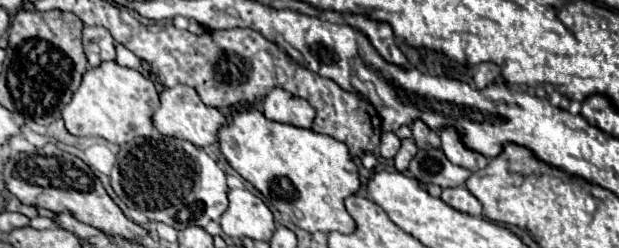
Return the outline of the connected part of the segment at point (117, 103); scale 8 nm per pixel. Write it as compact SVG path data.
M116 61L102 63L84 73L84 79L72 97L72 103L64 107L62 117L66 129L78 137L104 137L108 143L122 145L134 137L148 137L154 129L152 113L160 105L154 81L134 69L120 67Z

